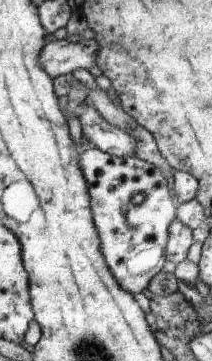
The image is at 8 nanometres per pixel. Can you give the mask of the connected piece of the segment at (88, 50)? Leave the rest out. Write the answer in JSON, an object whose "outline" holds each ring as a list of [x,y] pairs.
{"outline":[[[96,37],[76,42],[60,39],[45,45],[41,60],[45,70],[55,78],[61,74],[71,74],[77,68],[93,68],[97,65],[99,51],[100,42]]]}

